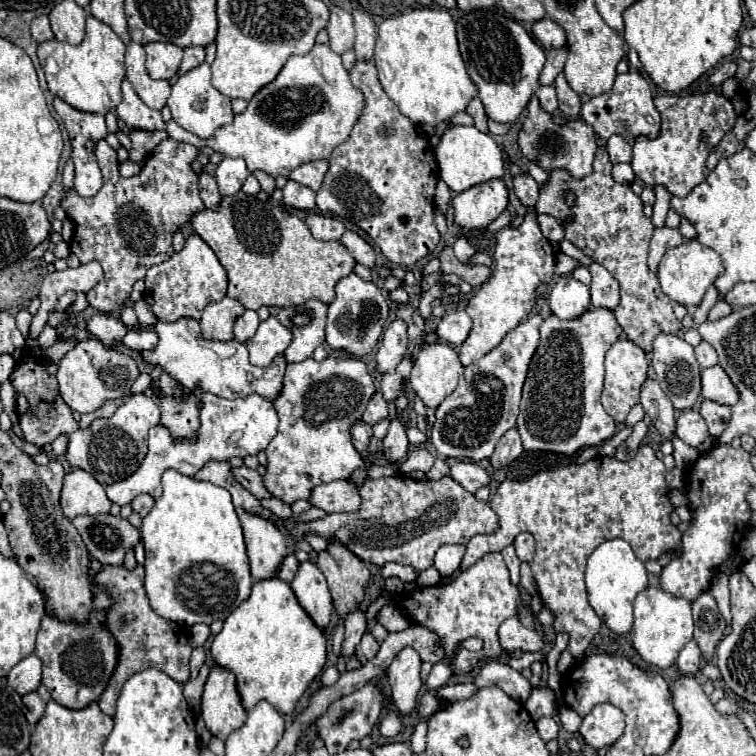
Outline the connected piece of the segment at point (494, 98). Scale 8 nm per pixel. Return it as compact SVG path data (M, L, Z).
M499 6L491 10L475 10L459 18L457 38L467 72L485 106L485 114L495 122L513 124L533 96L533 86L537 86L545 64L545 50L537 46L525 28Z

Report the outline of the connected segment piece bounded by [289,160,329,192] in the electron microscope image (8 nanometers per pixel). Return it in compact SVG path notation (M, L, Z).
M323 160L309 162L307 166L295 168L289 178L303 184L303 186L307 186L307 188L311 188L313 192L317 192L321 188L321 184L323 184L323 178L325 178L327 170L329 170L329 164L323 162Z

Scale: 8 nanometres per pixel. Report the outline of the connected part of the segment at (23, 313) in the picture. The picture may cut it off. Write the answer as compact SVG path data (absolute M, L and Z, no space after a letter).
M23 308L23 310L19 310L17 312L17 316L15 316L15 320L17 320L17 328L21 330L21 334L27 338L27 330L29 330L29 324L31 324L31 314L29 314L29 310L27 308Z

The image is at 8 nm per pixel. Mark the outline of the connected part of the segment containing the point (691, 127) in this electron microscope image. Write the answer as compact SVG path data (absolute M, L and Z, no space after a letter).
M715 90L705 94L685 94L685 96L657 96L655 106L661 114L661 134L655 140L637 138L633 144L633 170L635 176L647 184L665 186L673 196L687 196L703 178L707 178L709 170L705 160L709 152L721 142L721 138L735 124L735 112L731 102Z

